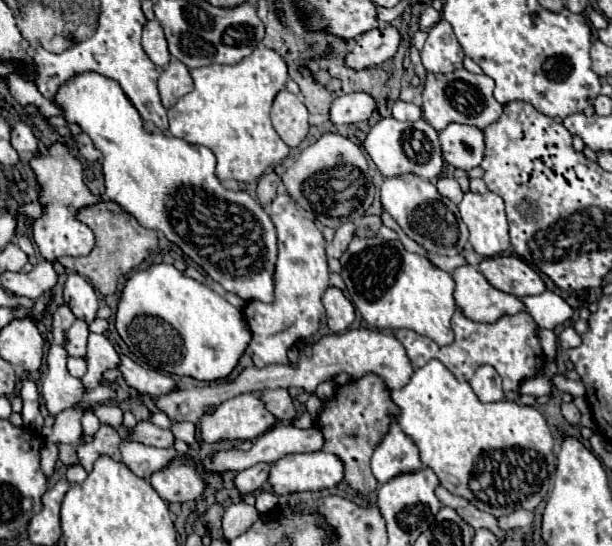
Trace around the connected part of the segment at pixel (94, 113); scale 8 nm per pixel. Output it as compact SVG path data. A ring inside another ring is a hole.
M94 71L78 73L68 79L58 89L54 103L62 109L64 119L68 123L76 123L94 141L94 147L102 151L106 183L104 199L118 203L126 213L134 215L142 227L162 231L226 291L240 295L244 301L260 299L270 303L274 299L272 273L276 265L276 229L264 209L248 193L234 193L220 185L214 173L216 159L208 147L198 147L172 135L148 133L140 113L130 103L122 87L114 79Z

